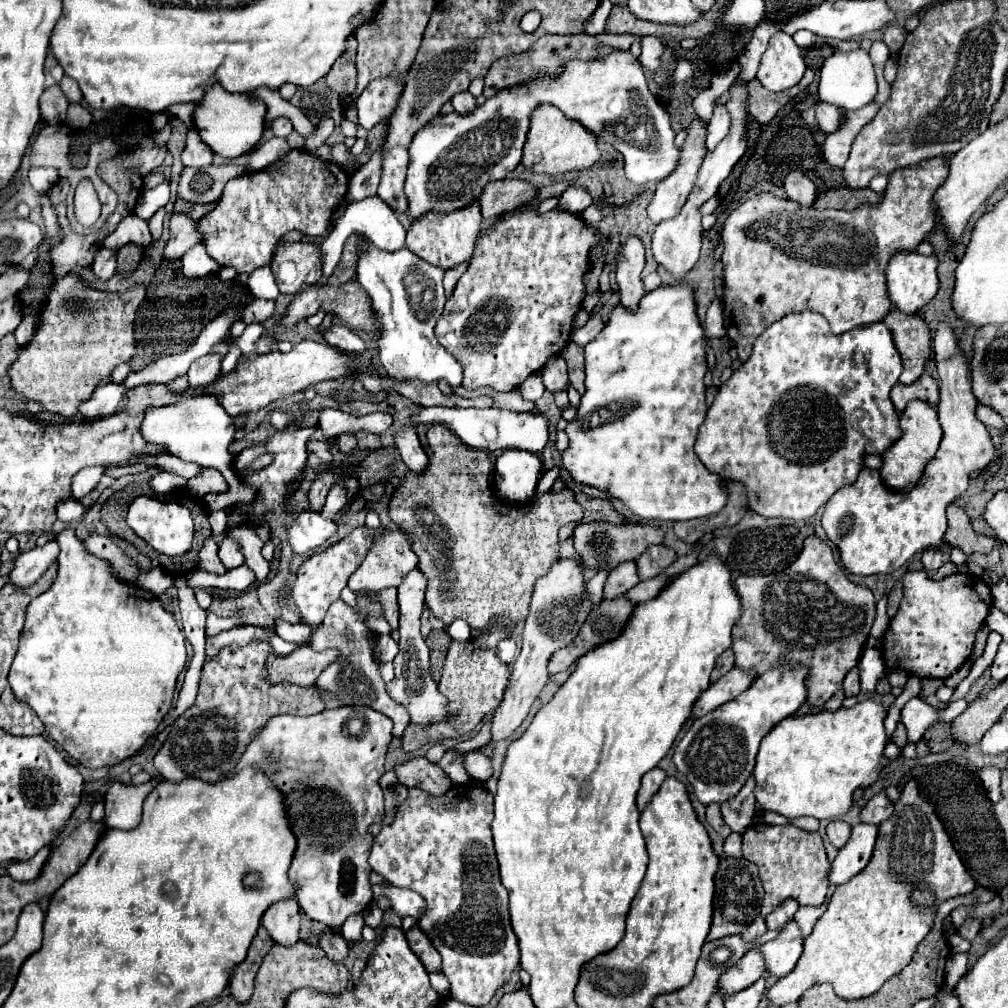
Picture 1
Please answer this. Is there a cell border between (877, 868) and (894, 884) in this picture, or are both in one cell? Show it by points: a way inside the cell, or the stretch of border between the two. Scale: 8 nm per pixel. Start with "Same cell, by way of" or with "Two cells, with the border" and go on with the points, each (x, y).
Same cell, by way of (884, 879)

